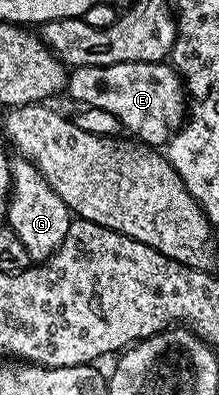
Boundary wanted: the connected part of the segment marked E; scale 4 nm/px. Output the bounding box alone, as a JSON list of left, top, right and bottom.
[64,61,188,149]

